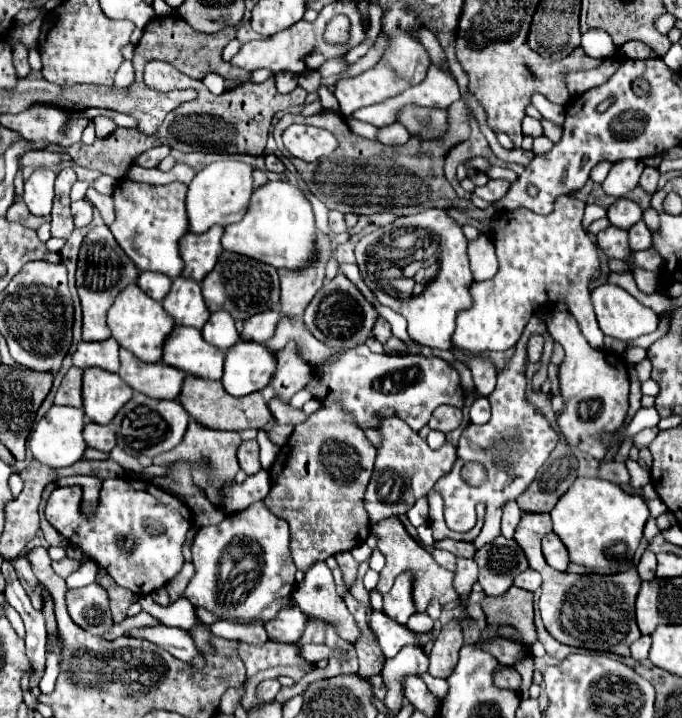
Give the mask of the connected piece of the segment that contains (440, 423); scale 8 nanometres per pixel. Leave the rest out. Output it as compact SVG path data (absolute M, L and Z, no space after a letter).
M441 405L433 411L429 427L437 429L437 431L443 431L443 433L449 433L449 431L457 429L461 425L461 421L463 421L461 409L451 407L451 405Z

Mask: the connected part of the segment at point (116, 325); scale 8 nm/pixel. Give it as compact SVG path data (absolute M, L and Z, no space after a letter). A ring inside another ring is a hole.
M129 285L123 289L121 295L117 295L113 307L107 315L107 325L117 339L121 347L137 355L141 361L159 361L163 357L163 343L165 337L173 331L173 317L161 309L161 303L145 295L137 285Z

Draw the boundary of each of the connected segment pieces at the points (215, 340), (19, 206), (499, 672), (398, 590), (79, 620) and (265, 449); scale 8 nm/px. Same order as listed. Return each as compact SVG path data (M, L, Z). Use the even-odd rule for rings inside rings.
M225 311L213 313L211 319L203 327L203 337L207 343L211 343L219 349L233 347L239 341L239 333L235 329L235 319Z
M17 199L17 201L9 207L9 211L7 211L7 219L17 221L17 223L21 223L21 225L25 225L25 227L37 229L37 227L43 223L50 223L51 216L46 215L42 217L35 217L35 215L31 215L31 213L29 213L27 205L25 205L21 199Z
M499 665L495 669L495 685L501 687L501 689L513 689L517 691L519 685L521 685L521 675L513 669L513 667L507 667L507 665Z
M403 573L395 579L395 585L389 593L383 595L385 615L401 623L401 611L411 611L411 575Z
M97 583L67 591L67 609L71 619L91 635L103 637L113 625L109 597Z
M259 431L259 435L257 435L257 441L259 441L259 447L261 447L261 467L267 471L271 465L273 465L273 461L275 461L275 457L277 457L277 447L269 441L269 437L265 435L265 431Z

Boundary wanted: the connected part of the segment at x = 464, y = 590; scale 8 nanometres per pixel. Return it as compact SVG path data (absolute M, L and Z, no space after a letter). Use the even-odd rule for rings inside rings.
M459 557L457 559L457 569L455 569L455 579L453 579L453 587L459 593L459 599L463 601L469 593L473 583L477 581L477 563L473 559L465 559Z

